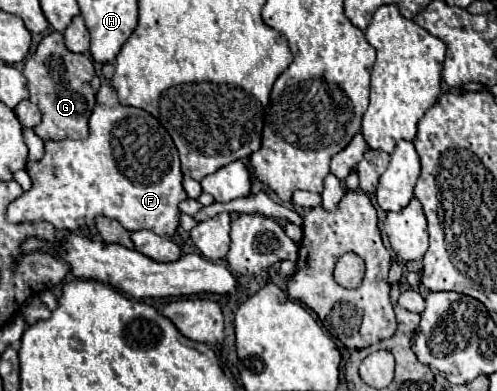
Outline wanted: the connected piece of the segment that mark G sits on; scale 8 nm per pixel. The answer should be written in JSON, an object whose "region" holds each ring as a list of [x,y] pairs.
{"region":[[[48,33],[36,47],[36,53],[24,61],[24,77],[28,79],[30,103],[42,113],[40,125],[32,127],[34,133],[48,141],[60,139],[86,139],[88,119],[94,109],[94,91],[90,79],[94,77],[94,61],[90,53],[72,53],[66,49],[60,33]]]}

